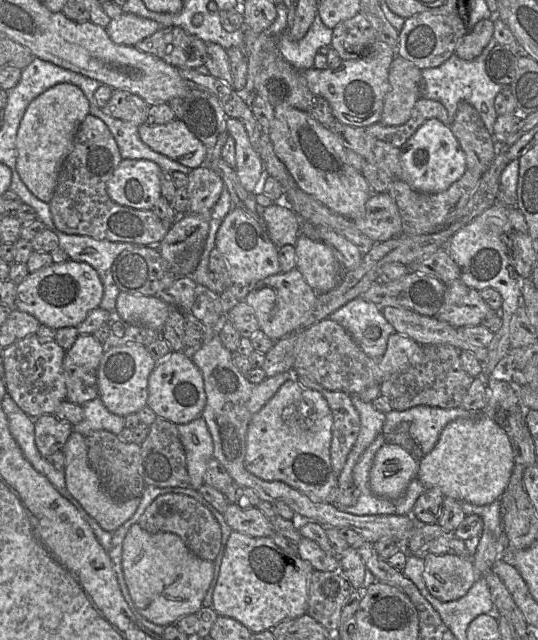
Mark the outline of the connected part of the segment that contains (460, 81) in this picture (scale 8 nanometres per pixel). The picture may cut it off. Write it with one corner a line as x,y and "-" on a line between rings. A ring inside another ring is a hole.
492,37
482,53
473,60
463,60
454,53
440,66
422,69
421,97
436,100
444,105
448,113
450,128
454,121
458,104
461,101
465,101
479,112
486,129
494,139
494,124
498,116
494,101
503,86
494,82
487,74
486,59
496,45
499,44

